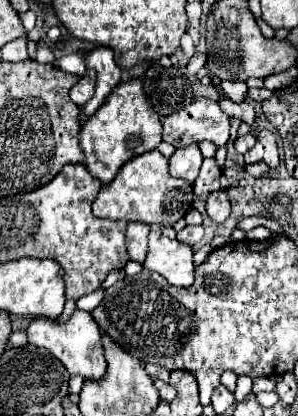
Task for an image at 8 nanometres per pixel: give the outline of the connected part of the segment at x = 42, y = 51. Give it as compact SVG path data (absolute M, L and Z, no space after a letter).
M39 40L37 42L37 52L35 52L35 60L39 64L53 64L55 62L55 56L53 56L53 50L49 48L49 44L45 40Z

